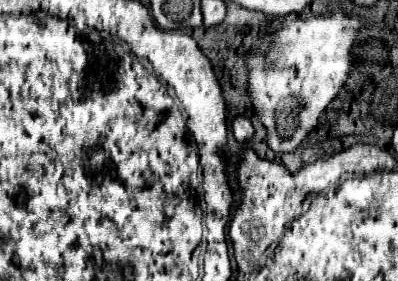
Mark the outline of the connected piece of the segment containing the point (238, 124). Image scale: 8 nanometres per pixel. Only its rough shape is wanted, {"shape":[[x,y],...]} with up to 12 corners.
{"shape":[[244,115],[232,119],[232,131],[238,143],[254,135],[250,119]]}

